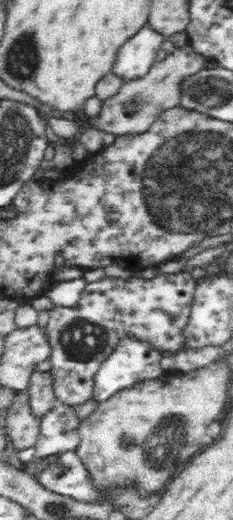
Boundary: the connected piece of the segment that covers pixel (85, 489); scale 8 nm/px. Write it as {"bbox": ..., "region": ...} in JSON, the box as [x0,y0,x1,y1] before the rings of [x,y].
{"bbox":[35,451,99,503],"region":[[[75,451],[57,454],[56,461],[46,465],[35,480],[53,496],[72,497],[79,501],[94,503],[99,498],[91,482],[87,481],[87,469]]]}

